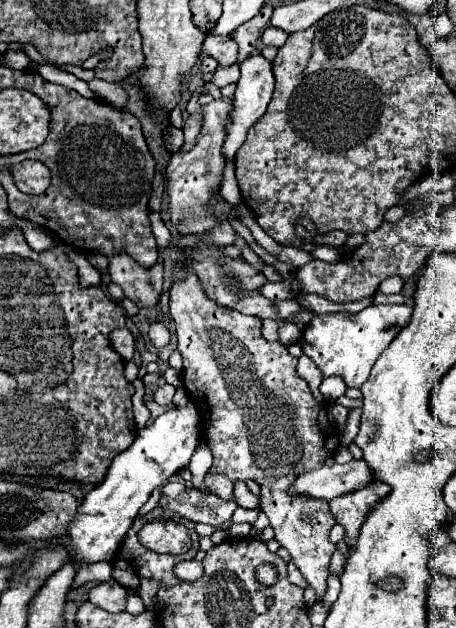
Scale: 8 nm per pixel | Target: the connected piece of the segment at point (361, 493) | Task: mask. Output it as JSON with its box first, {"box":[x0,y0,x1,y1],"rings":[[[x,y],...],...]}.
{"box":[330,482,390,550],"rings":[[[374,482],[368,488],[362,488],[358,492],[350,492],[348,496],[340,496],[330,502],[330,510],[338,524],[344,526],[346,538],[344,542],[352,550],[356,546],[360,526],[368,518],[372,506],[376,506],[380,500],[384,500],[390,494],[390,486],[384,482]]]}

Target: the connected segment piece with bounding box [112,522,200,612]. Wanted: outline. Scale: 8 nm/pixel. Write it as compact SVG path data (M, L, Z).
M188 522L188 532L190 532L190 536L192 536L192 548L190 548L190 552L186 552L186 554L182 554L182 556L170 556L170 554L156 554L156 552L144 548L144 546L138 542L138 534L136 534L136 532L138 532L136 528L130 528L130 530L128 530L128 534L124 536L124 542L122 542L120 548L118 548L118 554L112 558L112 578L114 578L120 586L124 586L124 588L128 588L130 592L138 594L138 596L144 600L144 604L146 604L148 610L158 612L158 610L160 610L160 602L158 602L158 598L156 598L158 588L160 588L162 584L178 586L178 584L182 582L182 580L172 572L172 568L174 568L174 564L178 564L178 562L182 562L182 560L194 560L196 552L200 550L200 546L198 546L198 534L196 534L196 530L194 530L194 524Z

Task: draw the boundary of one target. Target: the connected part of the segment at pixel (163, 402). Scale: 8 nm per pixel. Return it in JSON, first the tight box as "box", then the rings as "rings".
{"box":[154,384,176,406],"rings":[[[164,384],[164,386],[160,386],[160,388],[156,390],[154,400],[156,400],[160,406],[170,406],[170,404],[172,404],[172,396],[174,396],[174,392],[176,392],[174,386]]]}

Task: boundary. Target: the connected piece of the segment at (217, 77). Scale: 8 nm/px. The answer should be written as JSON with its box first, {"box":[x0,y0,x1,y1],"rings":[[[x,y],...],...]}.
{"box":[212,64,240,88],"rings":[[[238,64],[230,66],[230,68],[216,68],[214,76],[212,76],[212,84],[218,88],[224,88],[228,84],[236,84],[240,78],[240,68]]]}

